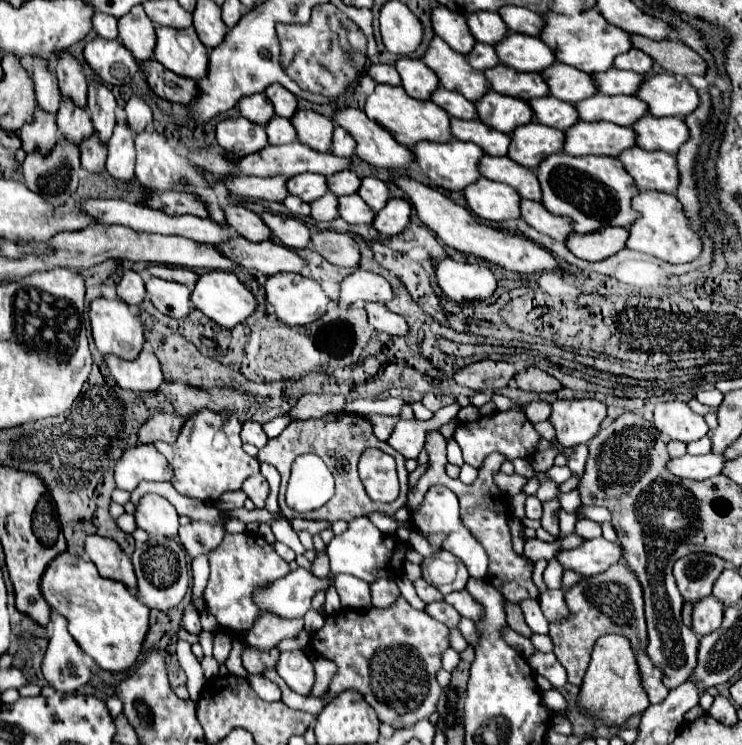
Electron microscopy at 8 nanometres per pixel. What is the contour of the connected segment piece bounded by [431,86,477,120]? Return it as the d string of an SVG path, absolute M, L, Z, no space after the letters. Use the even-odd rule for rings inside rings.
M441 86L431 92L431 100L433 100L437 106L441 106L449 116L463 118L463 120L475 120L475 118L477 118L475 106L473 106L467 98L463 98L461 94L443 90Z

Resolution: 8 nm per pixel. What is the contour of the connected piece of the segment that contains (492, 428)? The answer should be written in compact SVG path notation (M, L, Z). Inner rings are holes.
M517 406L511 408L507 412L495 412L491 416L481 416L475 422L461 422L453 434L453 440L461 446L463 450L463 460L467 464L471 464L473 468L481 468L483 460L491 454L491 452L499 452L503 454L507 460L515 460L515 458L529 458L539 442L541 442L541 434L533 428L533 424L527 420L525 416L525 406Z

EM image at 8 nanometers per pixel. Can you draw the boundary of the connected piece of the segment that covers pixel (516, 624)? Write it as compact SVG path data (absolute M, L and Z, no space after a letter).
M507 602L505 612L507 612L507 624L509 624L509 628L511 628L511 630L515 630L517 634L525 636L525 638L531 638L531 634L533 634L533 632L531 632L531 628L529 628L529 626L527 626L527 622L525 622L523 612L521 612L519 604L511 604L511 602Z

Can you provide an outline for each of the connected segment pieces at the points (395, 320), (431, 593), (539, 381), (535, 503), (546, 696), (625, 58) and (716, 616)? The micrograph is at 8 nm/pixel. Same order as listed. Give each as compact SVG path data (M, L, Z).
M365 302L363 308L367 310L367 316L369 316L369 324L375 328L375 330L381 330L381 332L387 332L391 336L405 336L407 334L407 322L387 310L385 304L375 304L375 302Z
M415 580L413 584L415 584L415 590L417 590L417 594L419 594L419 598L423 602L439 602L439 600L443 600L443 594L435 586L427 584L425 580Z
M529 366L523 372L515 374L515 382L521 390L527 392L557 392L561 388L559 380L535 366Z
M529 496L525 500L525 516L527 518L541 518L541 500L537 496Z
M555 688L542 692L544 704L557 716L565 714L567 702L563 695Z
M631 48L629 52L619 54L615 58L615 68L619 68L619 70L631 70L631 72L637 72L637 74L643 74L643 76L649 74L651 66L653 66L653 60L645 52L641 52L637 48Z
M713 596L701 598L699 602L693 604L693 632L697 636L705 636L721 626L723 618L723 604L715 600Z

